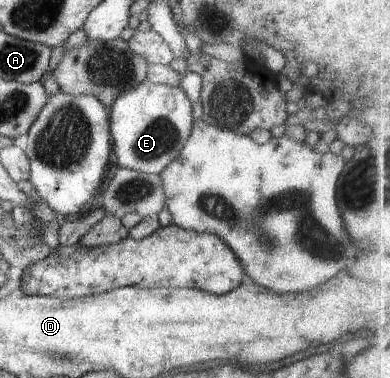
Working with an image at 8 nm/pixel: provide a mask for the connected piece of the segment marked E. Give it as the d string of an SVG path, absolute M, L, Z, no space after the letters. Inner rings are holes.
M141 82L119 94L109 106L109 134L118 167L151 176L159 175L179 154L191 134L194 119L192 102L179 86Z

